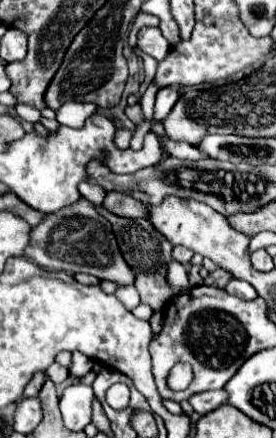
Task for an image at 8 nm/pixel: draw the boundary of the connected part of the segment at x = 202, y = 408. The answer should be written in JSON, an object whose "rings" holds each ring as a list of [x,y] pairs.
{"rings":[[[223,389],[219,391],[209,391],[209,393],[197,393],[193,397],[189,397],[191,407],[199,413],[199,415],[207,415],[209,411],[217,409],[219,405],[223,405],[227,401],[227,393]]]}

